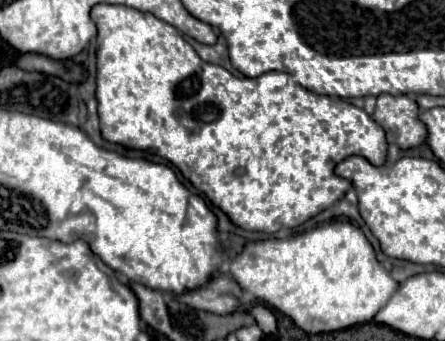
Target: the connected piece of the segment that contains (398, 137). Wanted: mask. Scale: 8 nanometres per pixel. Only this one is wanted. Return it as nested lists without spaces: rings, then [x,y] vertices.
[[[382,93],[376,99],[372,119],[386,131],[388,143],[396,143],[400,149],[410,149],[424,143],[428,131],[418,119],[418,105],[410,95]]]

